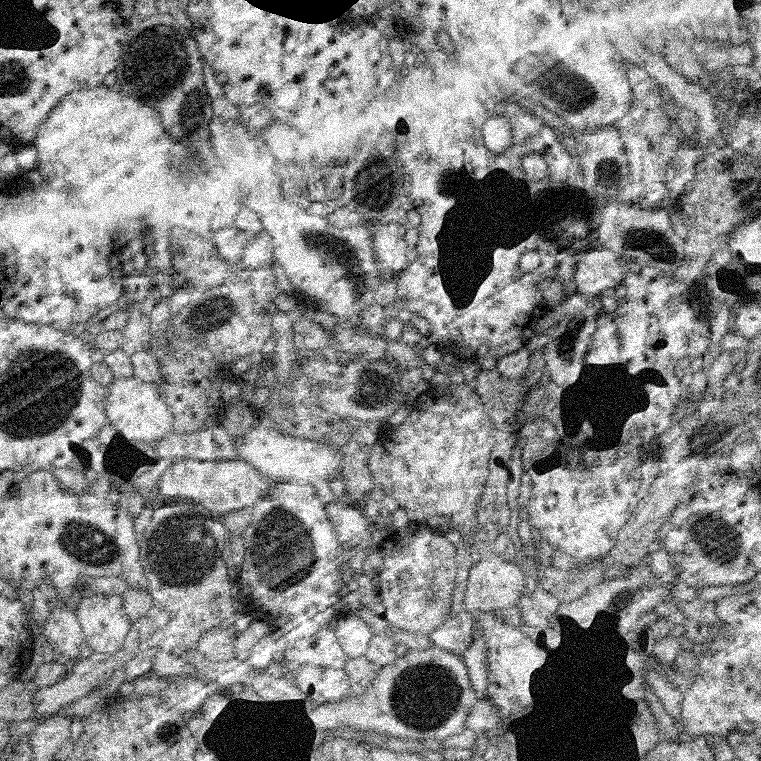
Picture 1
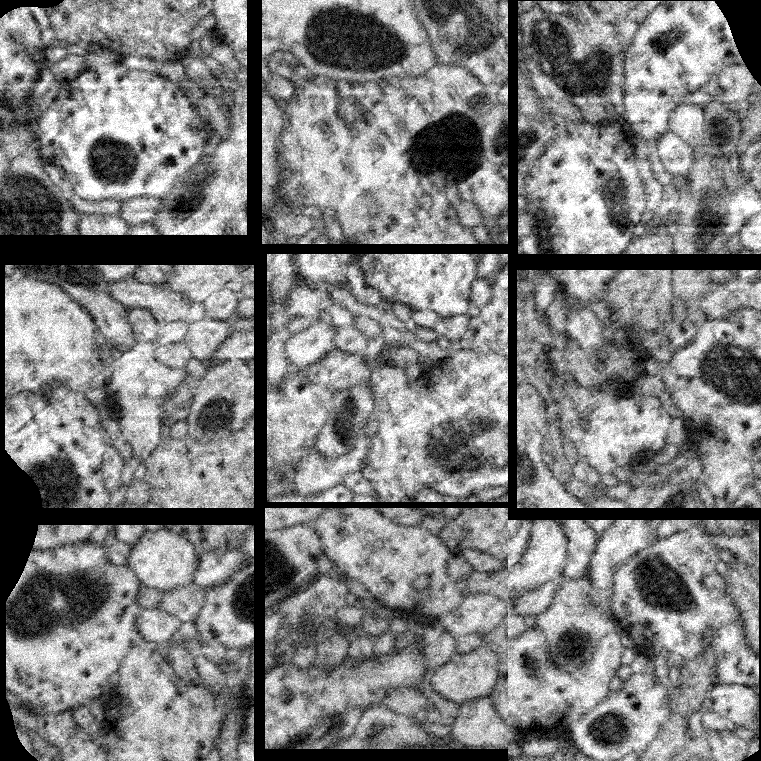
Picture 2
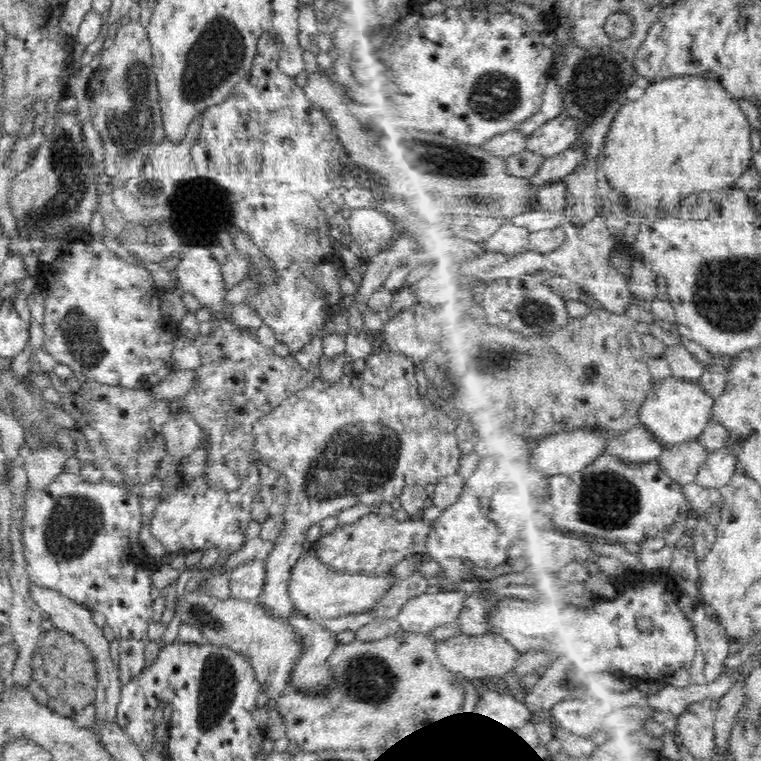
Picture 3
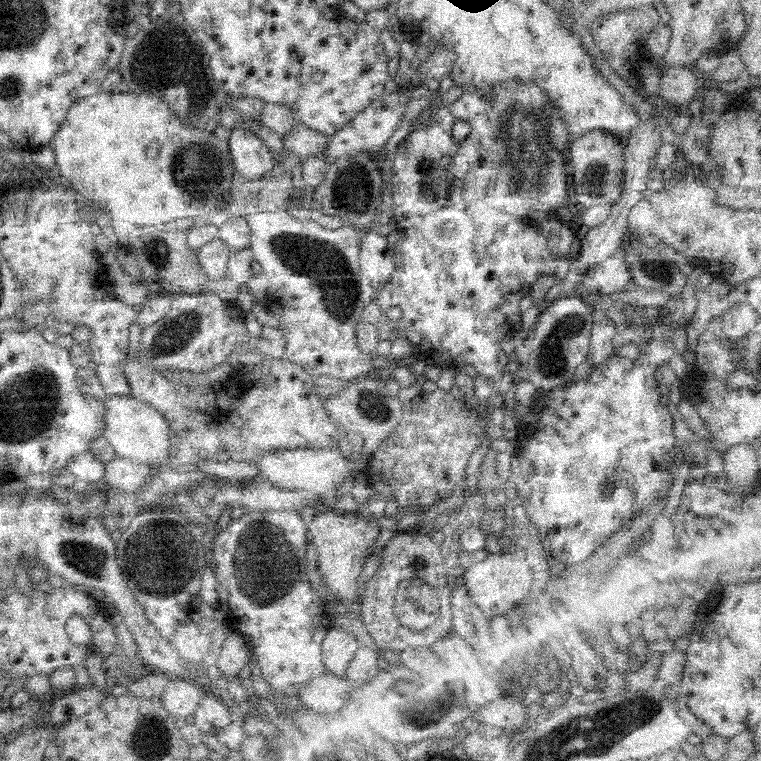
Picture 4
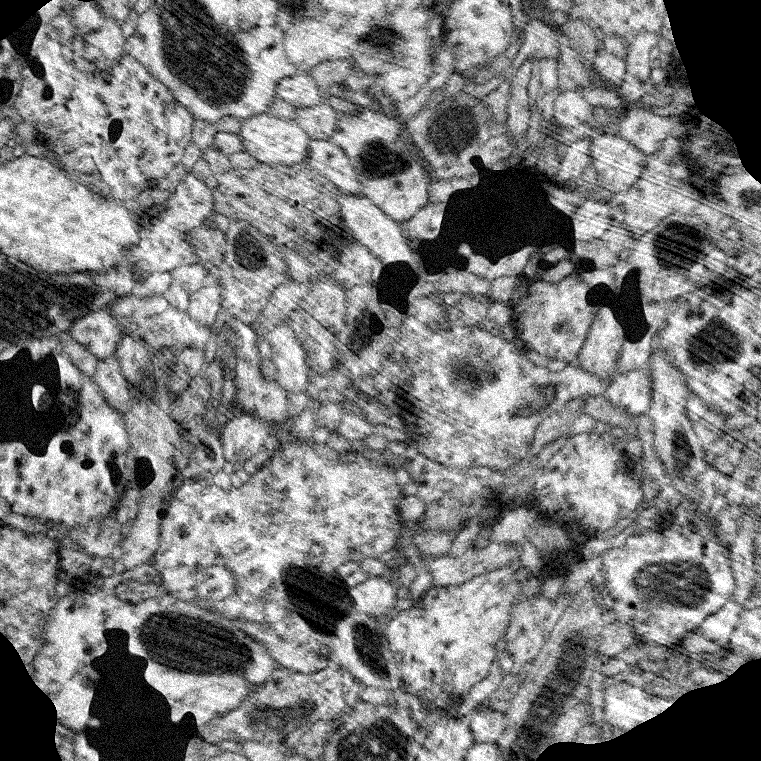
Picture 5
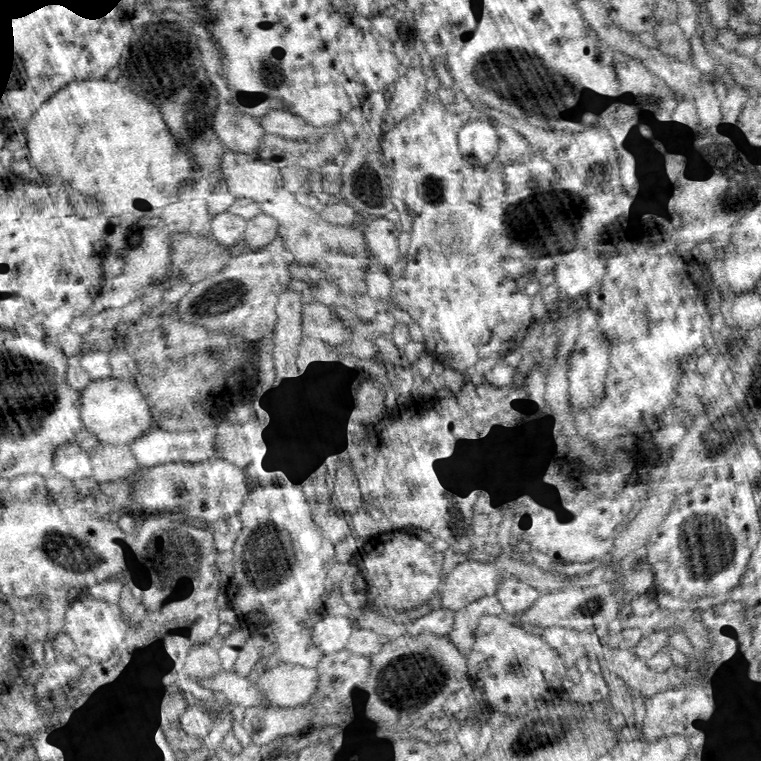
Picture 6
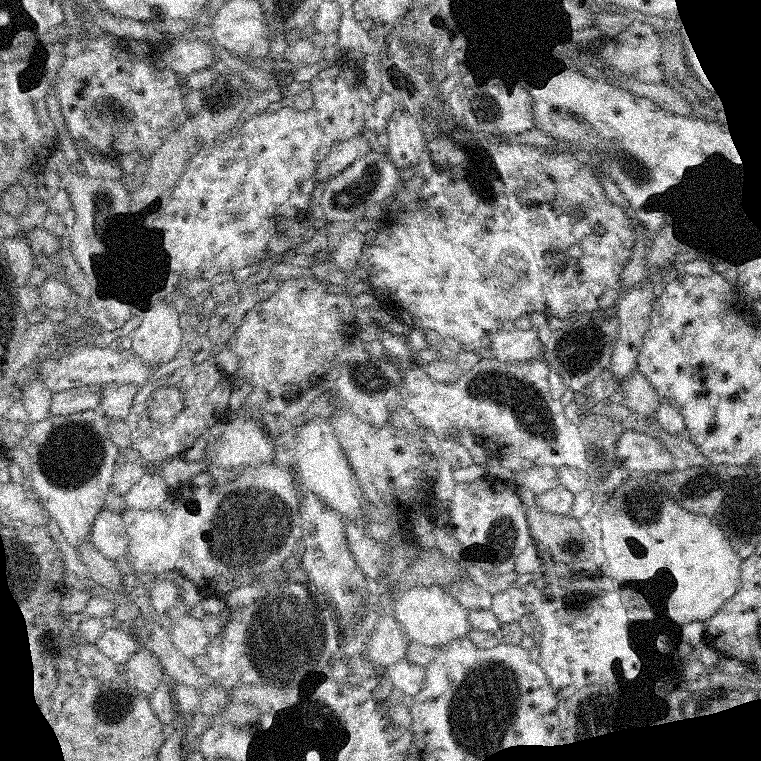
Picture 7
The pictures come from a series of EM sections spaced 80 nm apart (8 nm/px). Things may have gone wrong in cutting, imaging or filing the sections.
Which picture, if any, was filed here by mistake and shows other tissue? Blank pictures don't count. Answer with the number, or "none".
none

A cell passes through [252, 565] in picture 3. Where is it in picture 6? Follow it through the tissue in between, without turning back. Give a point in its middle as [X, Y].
[517, 597]

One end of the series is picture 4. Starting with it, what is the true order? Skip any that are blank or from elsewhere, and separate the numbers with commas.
4, 7, 1, 6, 5, 2, 3

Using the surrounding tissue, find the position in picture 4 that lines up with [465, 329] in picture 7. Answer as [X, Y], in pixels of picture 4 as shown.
[400, 300]

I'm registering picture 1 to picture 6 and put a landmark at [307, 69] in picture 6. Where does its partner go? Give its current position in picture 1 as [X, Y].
[298, 76]

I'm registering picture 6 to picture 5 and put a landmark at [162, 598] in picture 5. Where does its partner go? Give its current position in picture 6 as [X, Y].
[460, 89]

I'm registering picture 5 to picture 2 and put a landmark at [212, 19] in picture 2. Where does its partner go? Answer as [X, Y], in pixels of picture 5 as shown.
[67, 596]

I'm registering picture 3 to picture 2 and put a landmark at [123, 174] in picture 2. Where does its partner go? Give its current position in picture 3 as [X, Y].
[489, 112]

